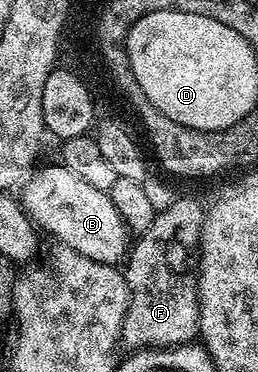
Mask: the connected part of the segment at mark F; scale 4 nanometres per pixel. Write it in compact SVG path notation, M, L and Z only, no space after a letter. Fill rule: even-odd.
M171 199L167 208L157 213L148 226L133 243L129 253L130 265L124 268L130 286L130 305L124 314L122 327L123 345L127 349L175 348L177 344L189 344L199 335L198 331L198 273L196 258L192 254L193 241L197 240L199 211L195 204L182 201L180 204Z

